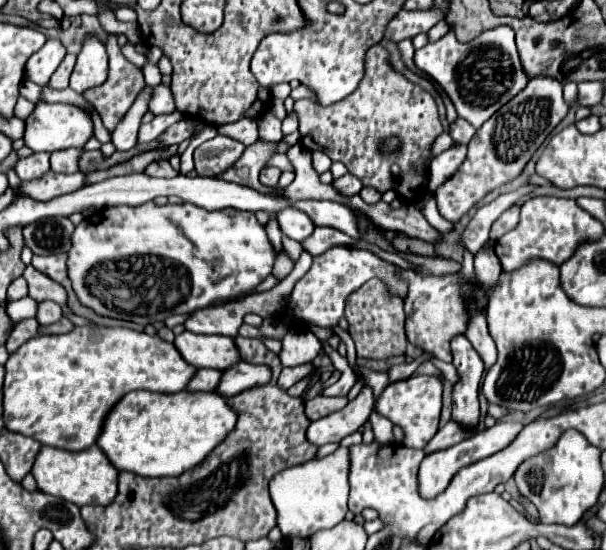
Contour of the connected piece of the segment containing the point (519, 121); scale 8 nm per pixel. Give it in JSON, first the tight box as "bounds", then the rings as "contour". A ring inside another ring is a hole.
{"bounds":[435,76,569,222],"contour":[[[537,76],[529,80],[527,86],[515,98],[501,106],[501,110],[475,132],[475,136],[469,142],[469,152],[463,164],[451,178],[447,178],[437,188],[435,200],[441,216],[451,222],[457,222],[491,190],[515,180],[523,172],[531,156],[537,152],[537,148],[553,132],[553,128],[567,116],[567,112],[569,106],[565,104],[561,84],[555,78]],[[497,118],[499,118],[499,144],[495,140]]]}

